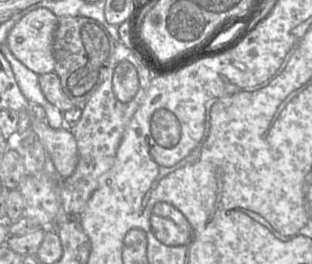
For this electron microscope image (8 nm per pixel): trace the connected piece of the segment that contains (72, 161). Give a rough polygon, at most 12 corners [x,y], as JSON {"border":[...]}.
{"border":[[32,117],[58,175],[71,176],[79,157],[73,132]]}

